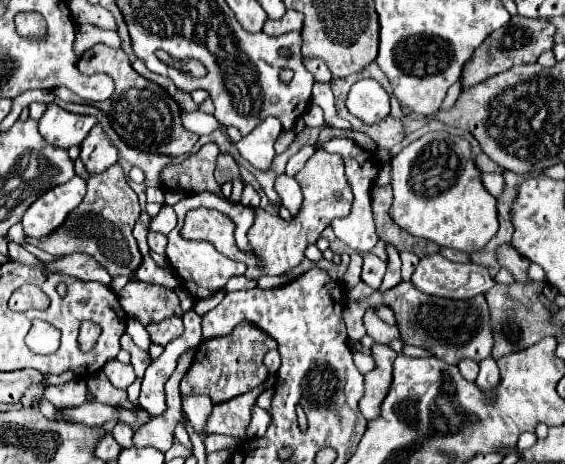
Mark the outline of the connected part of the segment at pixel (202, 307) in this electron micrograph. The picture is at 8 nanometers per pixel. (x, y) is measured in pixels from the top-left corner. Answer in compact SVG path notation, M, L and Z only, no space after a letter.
M220 290L216 293L217 294L212 296L210 299L198 301L195 303L194 309L199 315L204 316L208 311L216 307L216 305L218 305L226 295L226 291L223 290Z

